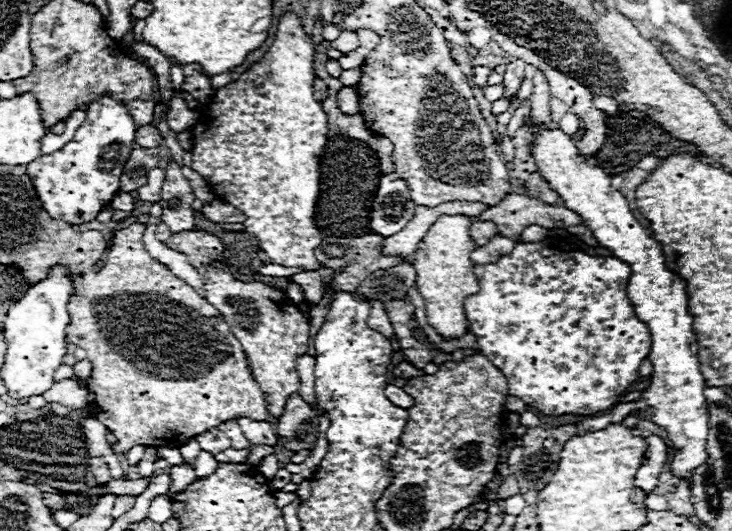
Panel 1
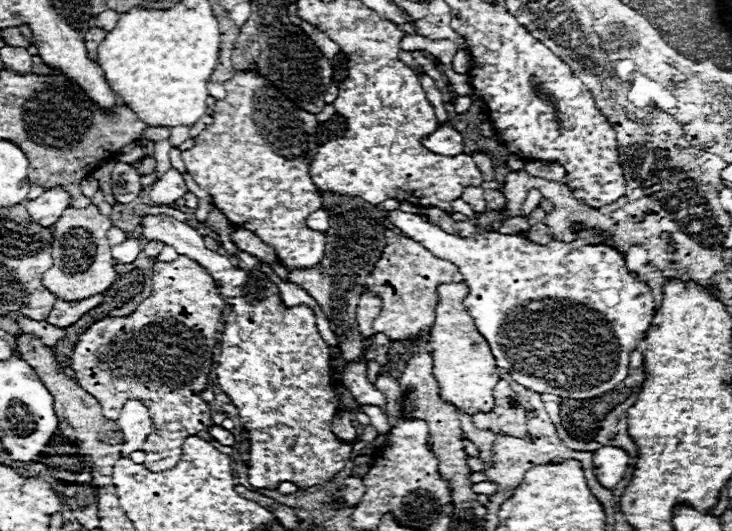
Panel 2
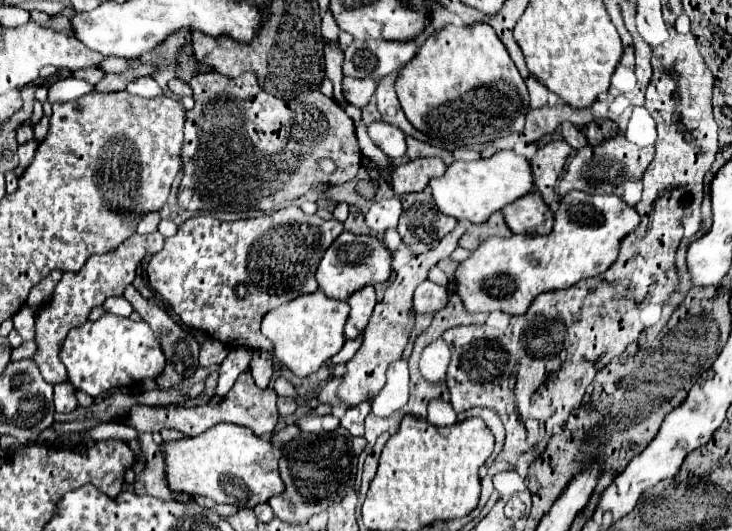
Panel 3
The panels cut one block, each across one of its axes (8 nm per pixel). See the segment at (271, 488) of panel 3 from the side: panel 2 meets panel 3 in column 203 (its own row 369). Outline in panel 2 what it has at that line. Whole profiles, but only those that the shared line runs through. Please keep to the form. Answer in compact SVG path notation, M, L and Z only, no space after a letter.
M464 282L440 284L436 294L438 294L438 304L434 308L436 320L430 332L430 346L432 346L432 358L434 358L432 374L440 384L440 394L444 400L464 410L466 414L490 412L494 408L492 390L500 378L498 378L496 360L492 358L488 342L482 338L472 318L464 310L462 300L468 294L468 286Z

